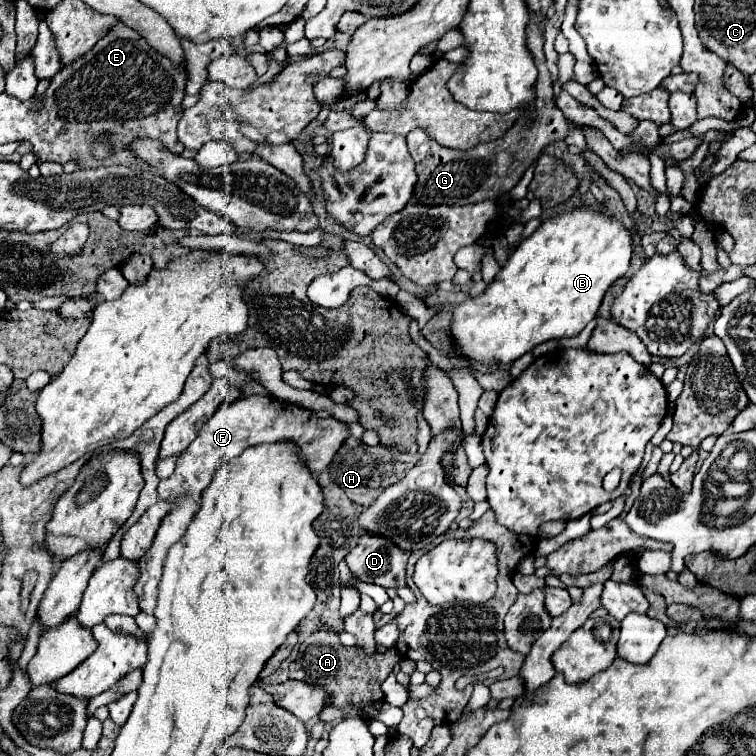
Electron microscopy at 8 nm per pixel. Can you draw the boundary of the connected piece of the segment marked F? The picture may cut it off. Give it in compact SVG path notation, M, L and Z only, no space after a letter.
M248 395L248 397L240 397L236 401L224 403L198 429L198 435L190 443L188 451L184 451L184 455L180 455L176 459L176 471L172 473L172 477L160 481L160 485L158 485L158 497L168 499L168 501L174 499L174 507L168 511L168 515L160 523L160 529L158 529L150 549L138 561L140 577L134 585L134 591L138 595L140 611L144 611L144 613L154 611L156 599L158 599L158 585L160 585L160 577L162 577L164 557L166 557L168 549L184 535L186 527L194 519L198 505L200 505L202 491L210 485L216 469L222 463L238 457L246 447L252 447L252 445L290 441L290 443L296 445L300 461L306 465L306 469L312 475L318 475L324 467L328 467L328 463L332 461L336 451L340 449L340 443L344 443L346 437L348 437L346 423L342 423L334 417L318 419L314 415L314 411L308 411L304 407L298 407L298 405L292 405L292 403L286 403L286 401L280 401L280 399L270 397L270 395Z

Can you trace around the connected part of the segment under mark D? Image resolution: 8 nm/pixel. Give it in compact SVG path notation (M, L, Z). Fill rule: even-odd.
M362 535L358 545L346 555L352 577L364 583L376 583L384 589L406 587L406 561L410 553L396 551L386 539Z

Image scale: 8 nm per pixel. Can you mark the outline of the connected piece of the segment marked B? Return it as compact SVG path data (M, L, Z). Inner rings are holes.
M574 209L572 213L562 213L542 223L528 239L524 239L514 249L514 253L502 265L494 281L488 283L482 295L468 297L452 311L448 335L452 339L454 353L470 361L470 367L492 363L506 365L544 341L576 337L596 317L600 301L608 287L628 271L630 257L630 233L622 227L622 223L602 213Z

